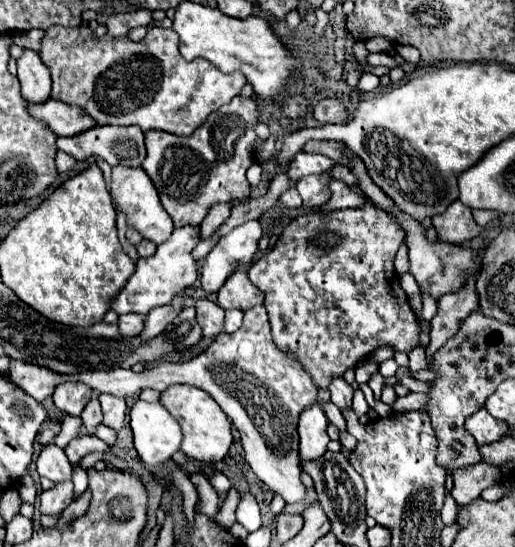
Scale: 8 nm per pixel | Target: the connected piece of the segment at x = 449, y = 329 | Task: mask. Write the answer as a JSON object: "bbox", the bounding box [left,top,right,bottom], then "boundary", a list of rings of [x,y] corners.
{"bbox":[426,271,478,359],"boundary":[[[474,271],[472,275],[466,275],[466,281],[464,281],[464,285],[462,285],[460,291],[446,293],[446,295],[442,295],[442,297],[438,299],[438,313],[436,313],[436,317],[430,321],[430,327],[432,327],[432,329],[430,329],[430,343],[428,343],[428,347],[426,347],[428,359],[432,357],[434,351],[438,351],[438,349],[440,349],[440,347],[458,331],[458,323],[460,323],[462,319],[466,319],[474,309],[478,309],[476,275],[478,275],[478,271]]]}

